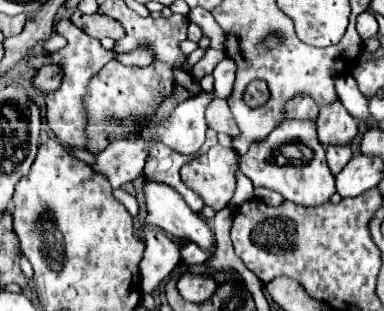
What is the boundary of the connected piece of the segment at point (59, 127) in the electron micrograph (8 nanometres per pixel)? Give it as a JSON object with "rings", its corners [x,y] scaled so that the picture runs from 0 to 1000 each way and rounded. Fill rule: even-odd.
{"rings":[[[164,61],[148,74],[148,106],[159,106],[174,125],[174,145],[159,164],[133,170],[128,183],[76,190],[76,209],[86,209],[86,215],[107,215],[107,203],[159,203],[164,209],[169,248],[159,260],[159,280],[117,312],[122,395],[128,395],[133,421],[148,434],[154,460],[227,486],[227,370],[216,370],[216,305],[227,305],[232,260],[258,235],[258,222],[279,196],[310,190],[310,177],[268,158],[258,125],[232,119],[221,100],[211,100],[206,87],[180,74],[180,61]]]}

